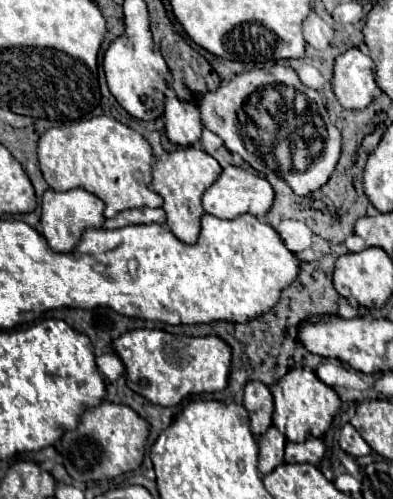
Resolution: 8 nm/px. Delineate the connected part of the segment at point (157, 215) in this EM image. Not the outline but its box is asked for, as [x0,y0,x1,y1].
[104,207,166,229]

